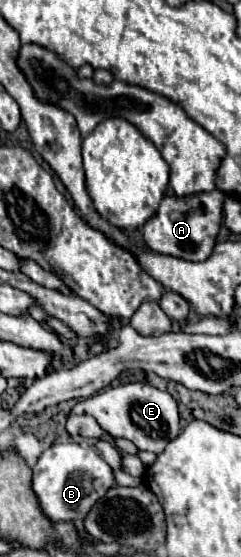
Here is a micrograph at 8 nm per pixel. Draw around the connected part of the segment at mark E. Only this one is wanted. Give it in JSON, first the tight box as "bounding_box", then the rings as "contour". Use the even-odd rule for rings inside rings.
{"bounding_box":[71,383,181,453],"contour":[[[125,383],[117,387],[105,387],[97,395],[75,403],[71,407],[71,415],[91,415],[113,439],[129,439],[131,443],[135,443],[137,449],[151,453],[161,453],[165,445],[181,431],[175,399],[167,391],[161,391],[149,383]]]}

